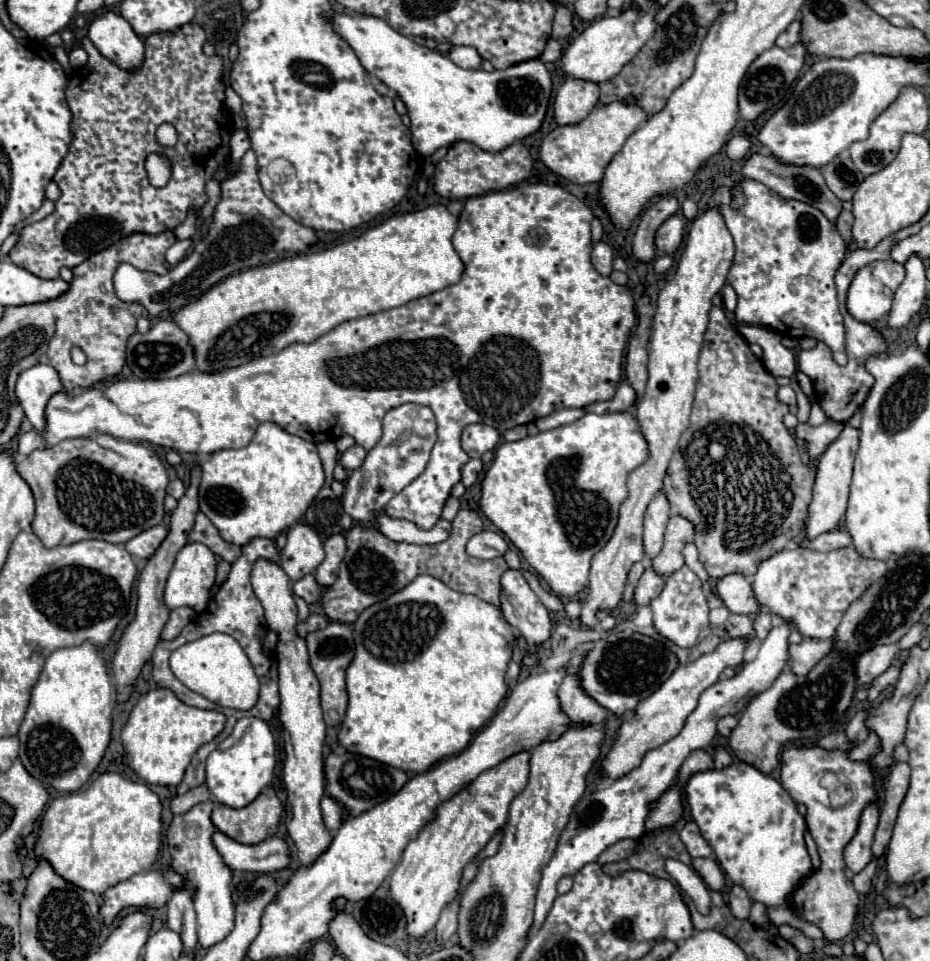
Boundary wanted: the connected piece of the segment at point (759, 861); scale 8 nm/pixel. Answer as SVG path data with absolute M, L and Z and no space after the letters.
M738 762L724 770L694 774L686 784L686 800L692 820L700 826L704 840L712 846L720 868L730 876L730 880L740 884L754 902L762 902L764 906L788 906L794 888L798 888L798 884L802 884L802 880L806 880L814 870L804 844L806 822L804 816L798 814L788 792L772 776L758 772L750 764Z

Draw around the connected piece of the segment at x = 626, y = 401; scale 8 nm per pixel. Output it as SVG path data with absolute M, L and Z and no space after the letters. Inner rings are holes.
M622 380L620 386L618 386L618 390L616 390L616 396L614 396L612 400L588 404L584 410L586 410L586 412L596 412L596 414L624 412L624 410L628 410L634 402L636 402L636 392L634 392L634 388L630 388L628 380Z

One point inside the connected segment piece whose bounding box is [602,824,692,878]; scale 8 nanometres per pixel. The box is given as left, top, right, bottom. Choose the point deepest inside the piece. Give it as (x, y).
(652, 852)

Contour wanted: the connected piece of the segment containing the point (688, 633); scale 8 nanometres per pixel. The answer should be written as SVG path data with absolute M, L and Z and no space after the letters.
M682 566L674 574L666 578L664 590L660 592L658 598L650 602L650 608L654 612L654 626L656 630L666 636L668 640L676 642L680 648L692 648L698 642L698 634L708 628L708 602L702 592L702 582L698 576L688 568Z

